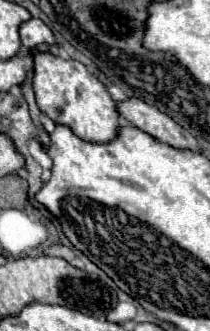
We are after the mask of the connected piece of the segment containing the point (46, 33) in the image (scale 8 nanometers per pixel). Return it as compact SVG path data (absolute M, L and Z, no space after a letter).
M30 18L26 22L20 24L20 40L26 48L34 48L38 44L56 44L54 34L50 32L50 28L40 20L40 18Z

